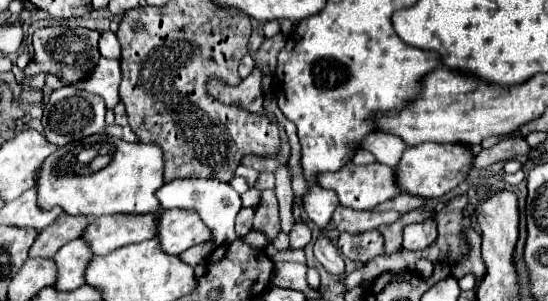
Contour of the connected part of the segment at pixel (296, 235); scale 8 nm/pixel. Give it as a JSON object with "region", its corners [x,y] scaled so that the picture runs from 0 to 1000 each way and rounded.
{"region":[[[555,734],[536,741],[533,767],[526,774],[526,787],[529,787],[529,821],[533,821],[533,827],[555,821],[555,814],[558,814],[558,781],[562,781],[562,774],[566,774],[566,767],[558,761],[558,741],[555,741]]]}

